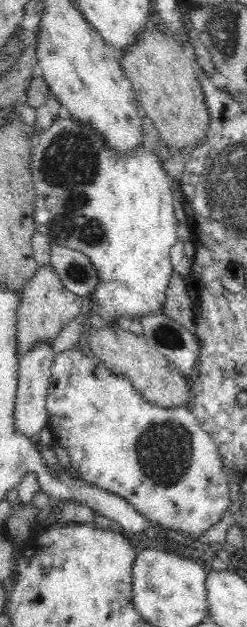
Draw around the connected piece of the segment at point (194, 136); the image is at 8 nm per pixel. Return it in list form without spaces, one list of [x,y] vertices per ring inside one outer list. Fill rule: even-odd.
[[[152,25],[145,26],[139,32],[136,42],[127,49],[127,53],[119,56],[124,74],[132,83],[143,114],[151,119],[168,146],[183,150],[187,157],[193,146],[205,139],[210,128],[210,115],[202,85],[191,68],[193,58],[184,46],[175,42],[172,35]]]

